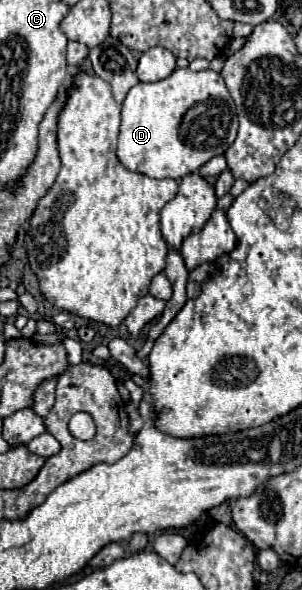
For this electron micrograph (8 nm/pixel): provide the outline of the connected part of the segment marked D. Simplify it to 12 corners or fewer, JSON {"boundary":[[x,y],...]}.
{"boundary":[[219,72],[133,86],[117,158],[179,180],[239,128]]}

